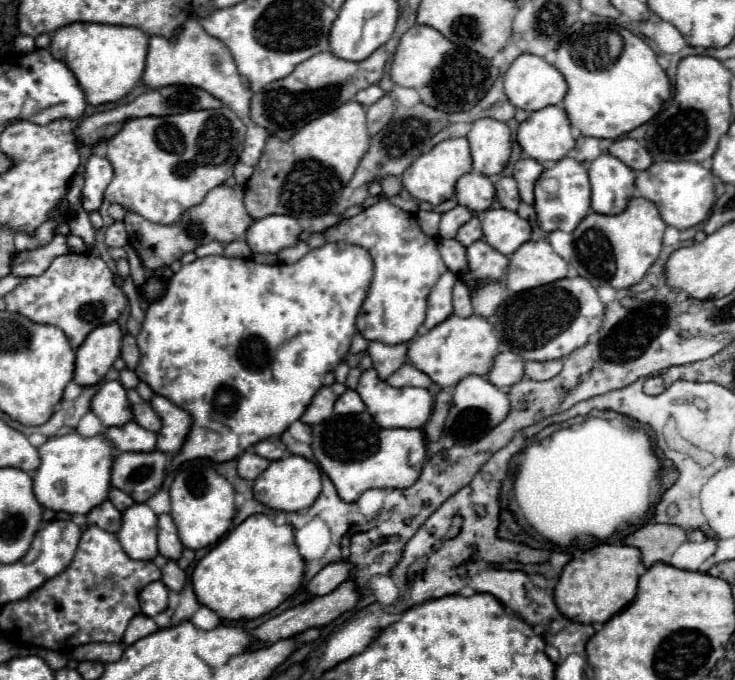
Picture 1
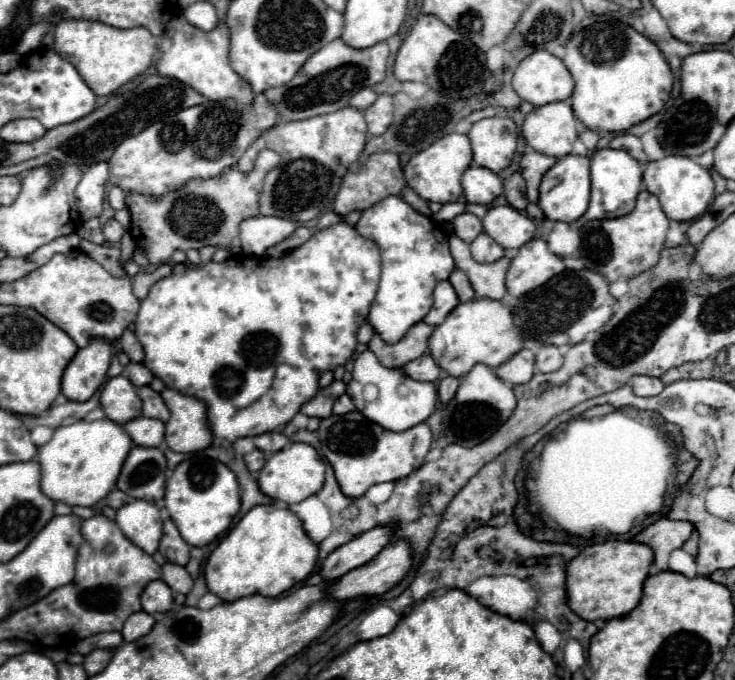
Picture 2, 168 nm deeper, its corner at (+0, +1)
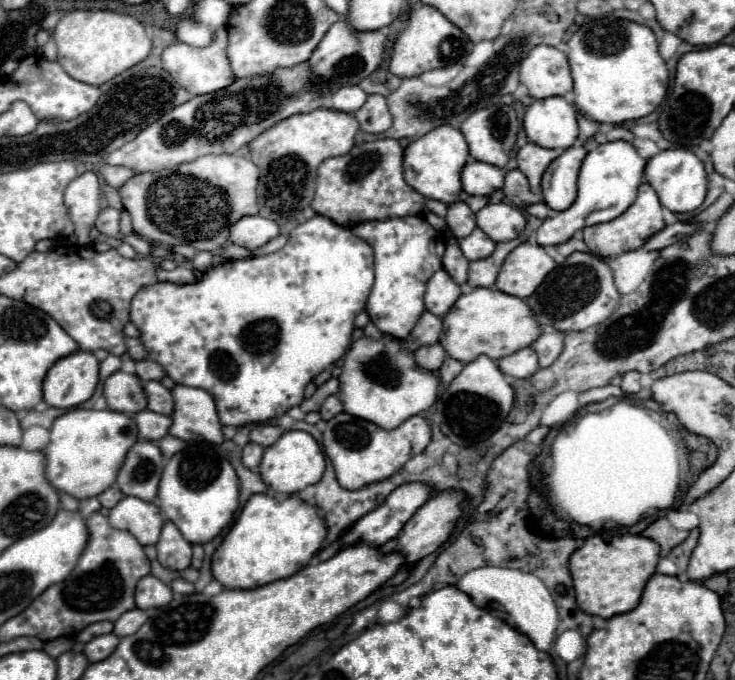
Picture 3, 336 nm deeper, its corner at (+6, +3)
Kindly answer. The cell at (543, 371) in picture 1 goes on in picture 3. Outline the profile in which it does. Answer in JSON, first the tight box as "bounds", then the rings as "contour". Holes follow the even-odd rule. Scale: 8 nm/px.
{"bounds":[532,331,564,367],"contour":[[[558,331],[542,333],[538,341],[532,343],[532,349],[538,353],[540,367],[548,367],[558,359],[558,355],[564,349],[564,333],[558,333]]]}

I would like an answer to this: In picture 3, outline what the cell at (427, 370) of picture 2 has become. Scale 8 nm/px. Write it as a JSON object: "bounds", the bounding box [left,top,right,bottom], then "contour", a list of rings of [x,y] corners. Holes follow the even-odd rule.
{"bounds":[416,343,448,371],"contour":[[[434,343],[434,345],[424,345],[422,349],[418,349],[416,353],[416,363],[428,371],[438,371],[440,365],[444,363],[444,359],[448,357],[444,347],[440,343]]]}

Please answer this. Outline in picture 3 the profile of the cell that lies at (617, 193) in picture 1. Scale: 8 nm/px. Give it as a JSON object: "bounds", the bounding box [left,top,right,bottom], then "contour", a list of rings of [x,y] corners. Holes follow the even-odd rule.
{"bounds":[536,141,646,247],"contour":[[[610,141],[604,145],[598,145],[594,151],[586,155],[580,167],[578,175],[578,195],[576,201],[570,205],[570,209],[556,213],[554,217],[546,219],[538,233],[536,233],[536,243],[546,247],[546,245],[560,245],[568,241],[576,231],[596,225],[596,223],[606,223],[622,215],[636,197],[636,191],[642,183],[646,159],[638,155],[636,147],[628,141]]]}

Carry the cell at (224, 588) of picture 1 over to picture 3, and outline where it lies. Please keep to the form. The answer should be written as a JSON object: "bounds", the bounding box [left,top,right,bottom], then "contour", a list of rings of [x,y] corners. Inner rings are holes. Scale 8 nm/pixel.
{"bounds":[212,493,326,589],"contour":[[[258,493],[248,499],[238,521],[212,557],[214,577],[228,589],[256,589],[278,579],[288,579],[310,563],[322,549],[326,525],[318,509],[296,495]]]}

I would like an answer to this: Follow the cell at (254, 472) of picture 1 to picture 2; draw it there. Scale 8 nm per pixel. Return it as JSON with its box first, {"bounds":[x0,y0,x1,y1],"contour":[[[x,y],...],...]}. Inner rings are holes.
{"bounds":[244,449,266,473],"contour":[[[254,449],[254,451],[250,451],[250,453],[244,455],[244,461],[246,461],[248,471],[258,473],[264,467],[264,463],[266,463],[266,455],[260,449]]]}

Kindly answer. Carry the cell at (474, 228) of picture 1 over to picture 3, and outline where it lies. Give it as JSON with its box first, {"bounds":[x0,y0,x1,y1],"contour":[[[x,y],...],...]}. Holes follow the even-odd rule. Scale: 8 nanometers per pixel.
{"bounds":[446,201,476,239],"contour":[[[456,201],[448,207],[446,225],[456,239],[464,239],[474,231],[476,215],[470,211],[470,207],[464,201]]]}

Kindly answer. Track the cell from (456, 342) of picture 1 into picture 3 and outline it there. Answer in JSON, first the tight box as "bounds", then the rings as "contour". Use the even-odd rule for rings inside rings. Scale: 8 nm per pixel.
{"bounds":[440,287,540,363],"contour":[[[476,287],[474,291],[460,295],[454,307],[444,315],[444,335],[440,343],[450,357],[468,363],[478,355],[502,359],[518,349],[530,347],[538,337],[540,325],[534,321],[534,313],[530,313],[524,299],[506,295],[494,287]]]}

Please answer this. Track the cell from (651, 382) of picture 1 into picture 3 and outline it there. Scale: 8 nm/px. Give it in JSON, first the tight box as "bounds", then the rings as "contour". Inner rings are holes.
{"bounds":[622,371,642,395],"contour":[[[630,371],[630,373],[626,373],[624,377],[622,377],[622,391],[626,393],[626,395],[634,395],[634,393],[638,393],[642,387],[640,387],[640,373],[636,373],[636,371]]]}

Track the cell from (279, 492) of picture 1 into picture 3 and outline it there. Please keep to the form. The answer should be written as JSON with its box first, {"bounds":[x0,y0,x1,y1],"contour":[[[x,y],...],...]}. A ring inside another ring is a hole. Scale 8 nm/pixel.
{"bounds":[260,429,326,495],"contour":[[[296,429],[286,431],[274,445],[270,445],[270,449],[264,451],[264,457],[260,463],[260,475],[264,483],[268,483],[274,491],[284,495],[300,493],[308,485],[318,483],[322,479],[324,469],[326,469],[326,459],[316,439],[310,433],[296,431]]]}

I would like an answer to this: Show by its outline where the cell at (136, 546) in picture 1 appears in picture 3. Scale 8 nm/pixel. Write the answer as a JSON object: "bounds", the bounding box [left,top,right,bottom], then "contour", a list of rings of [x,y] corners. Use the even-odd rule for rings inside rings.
{"bounds":[108,497,164,545],"contour":[[[124,497],[108,515],[116,529],[132,533],[140,545],[156,545],[164,517],[154,503],[138,501],[138,497]]]}

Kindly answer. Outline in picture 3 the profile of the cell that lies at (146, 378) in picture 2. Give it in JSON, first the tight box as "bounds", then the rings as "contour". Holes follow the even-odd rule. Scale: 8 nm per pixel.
{"bounds":[136,359,166,381],"contour":[[[144,359],[144,361],[138,361],[136,363],[136,375],[142,381],[152,381],[152,379],[158,379],[160,381],[166,373],[164,373],[164,369],[158,363],[154,363],[150,359]]]}

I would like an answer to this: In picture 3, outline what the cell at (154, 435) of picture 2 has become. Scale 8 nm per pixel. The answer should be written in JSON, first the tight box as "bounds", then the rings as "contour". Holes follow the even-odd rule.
{"bounds":[134,411,172,441],"contour":[[[140,411],[134,415],[136,425],[138,425],[138,437],[146,441],[160,441],[162,437],[168,435],[168,429],[172,425],[172,417],[160,415],[154,411]]]}

